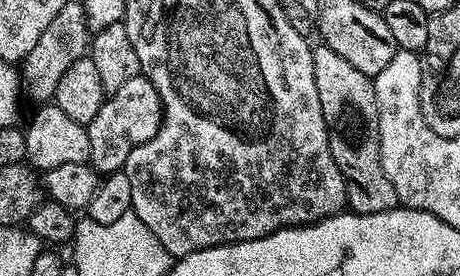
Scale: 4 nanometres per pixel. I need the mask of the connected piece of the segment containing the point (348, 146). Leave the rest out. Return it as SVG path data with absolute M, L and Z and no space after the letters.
M319 45L311 52L315 66L317 93L321 97L321 113L325 113L325 125L329 137L329 153L333 153L333 161L337 161L337 169L341 169L345 189L347 190L347 207L356 215L372 215L385 213L400 206L397 193L393 189L393 181L385 173L381 165L381 145L379 144L379 114L377 113L377 97L374 93L372 76L361 73L341 53L333 53L326 45Z

